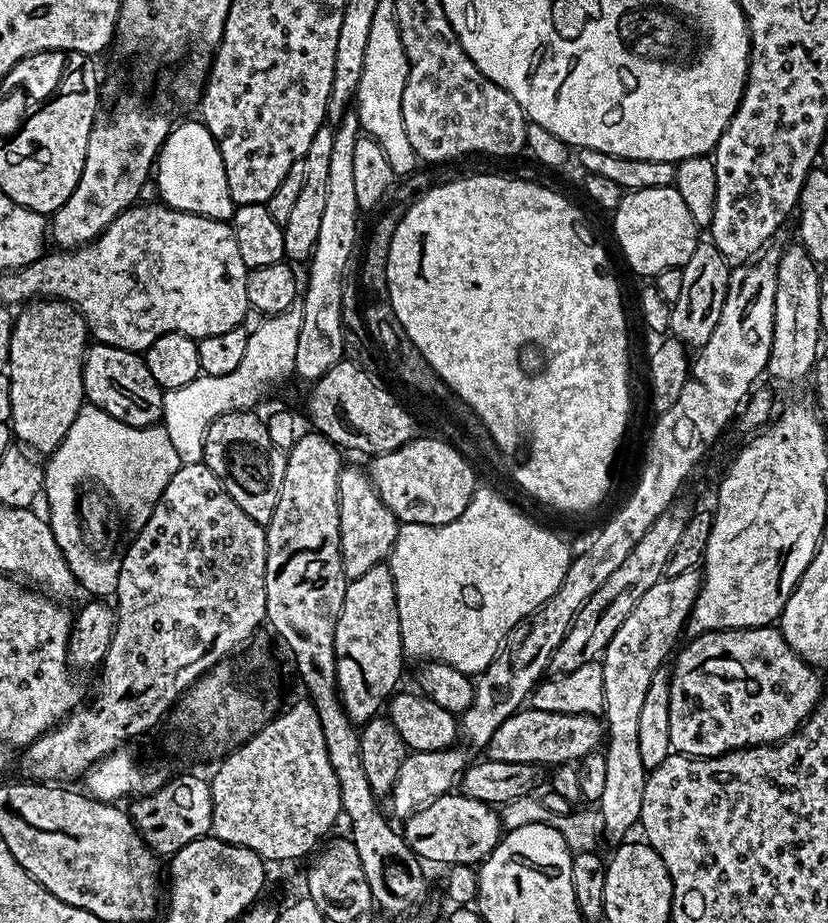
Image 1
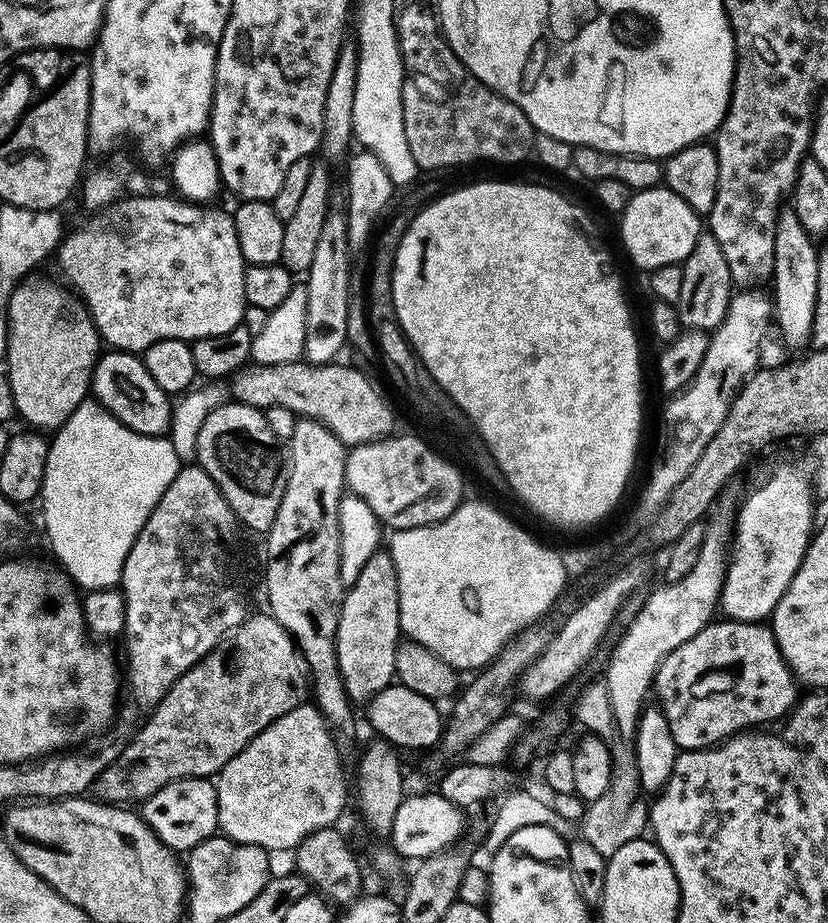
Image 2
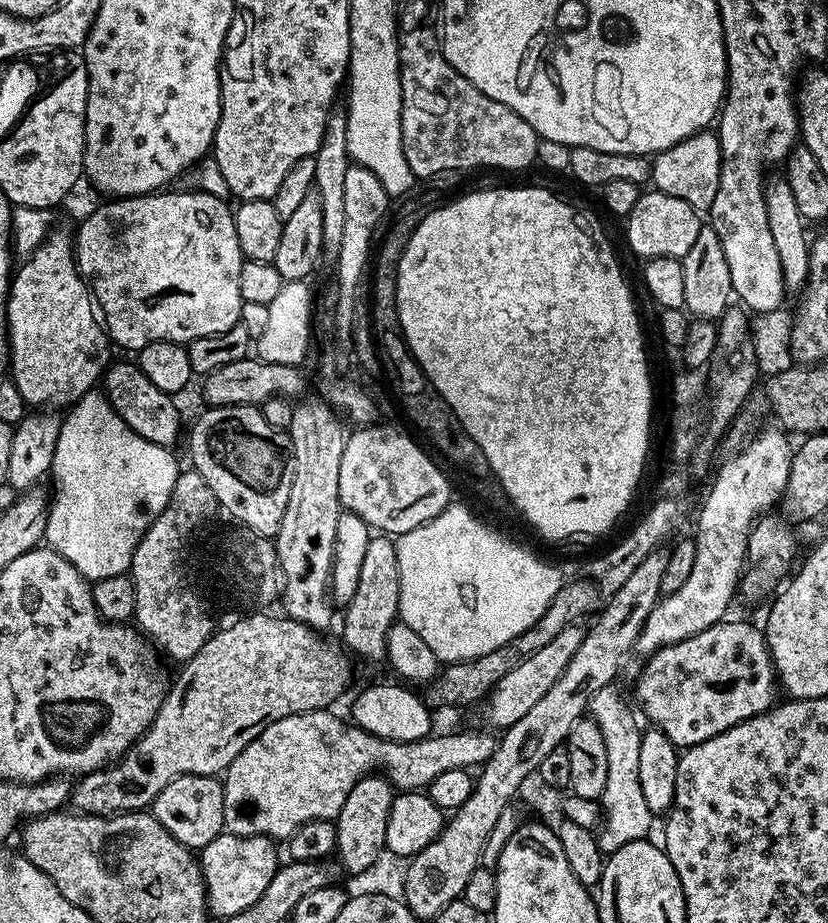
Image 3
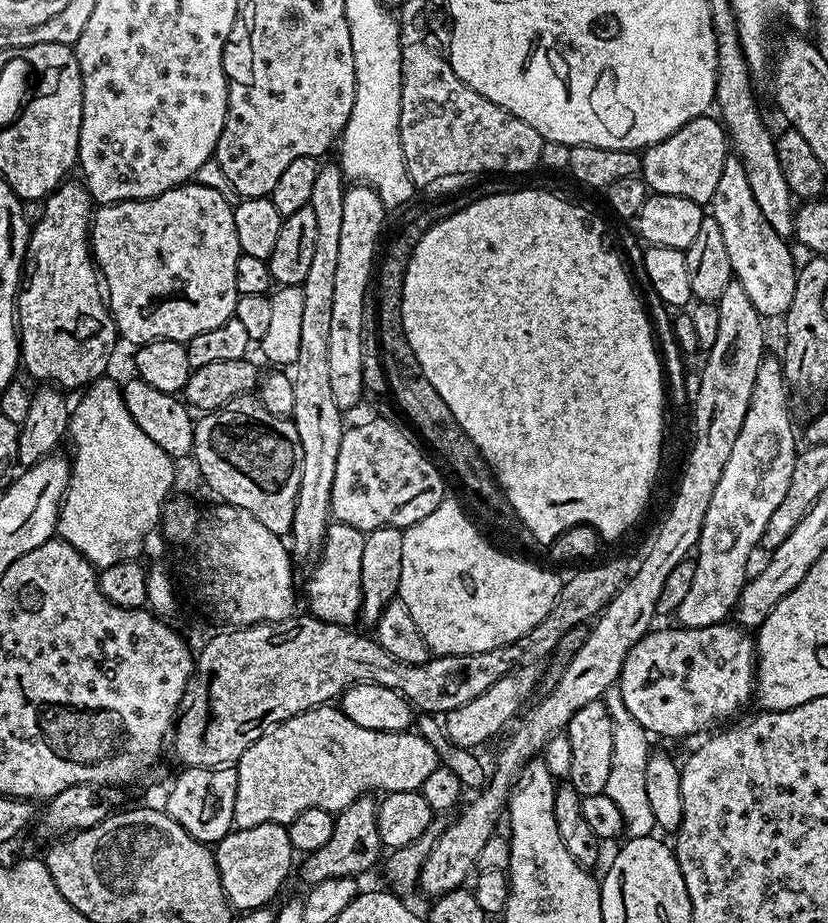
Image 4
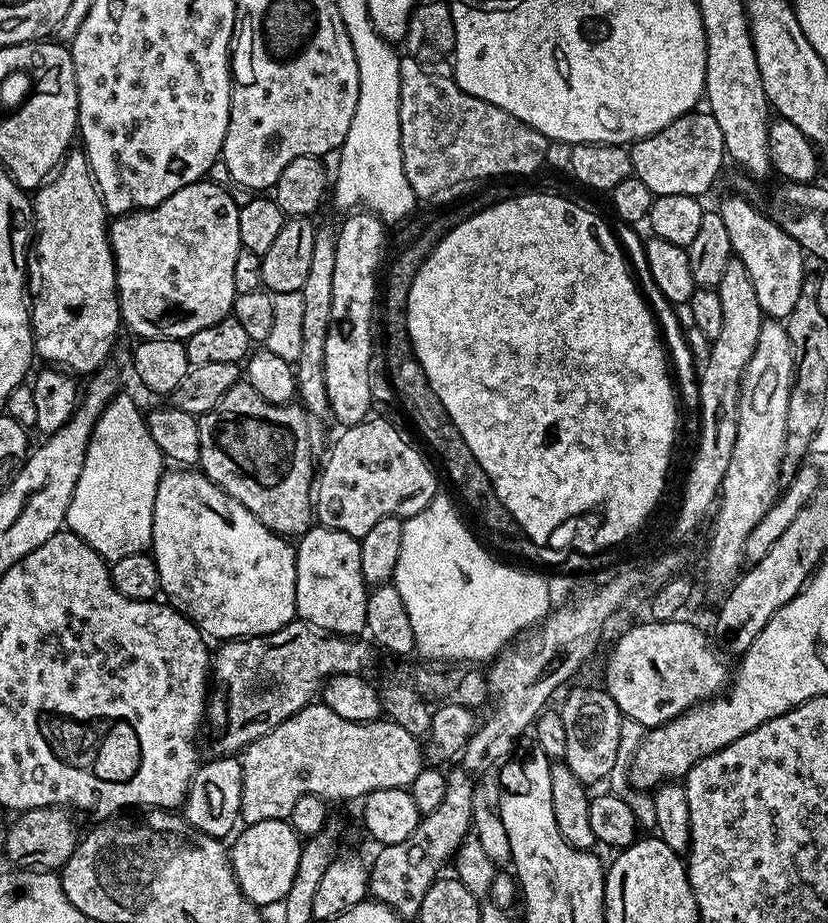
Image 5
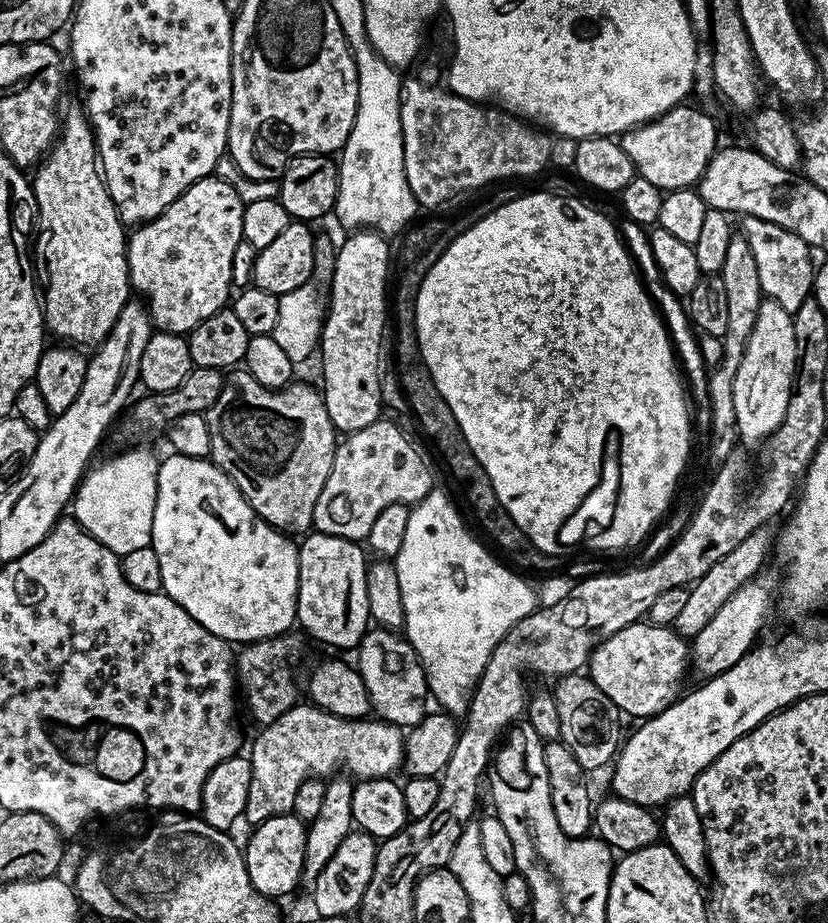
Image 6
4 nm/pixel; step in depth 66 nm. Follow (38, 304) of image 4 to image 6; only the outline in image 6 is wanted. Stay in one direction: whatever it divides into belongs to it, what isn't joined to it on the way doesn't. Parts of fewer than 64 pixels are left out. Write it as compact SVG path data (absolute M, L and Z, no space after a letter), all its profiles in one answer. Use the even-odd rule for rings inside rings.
M83 111L72 112L65 120L63 117L56 143L49 148L47 156L35 169L34 175L30 180L32 192L36 195L38 217L34 252L38 260L40 255L40 260L44 263L42 307L45 329L60 339L57 341L67 342L72 346L99 346L110 334L114 322L118 322L118 314L122 314L124 307L130 303L128 242L126 226L120 221L120 215L116 212L104 181L96 150L96 135L92 132L92 125Z

